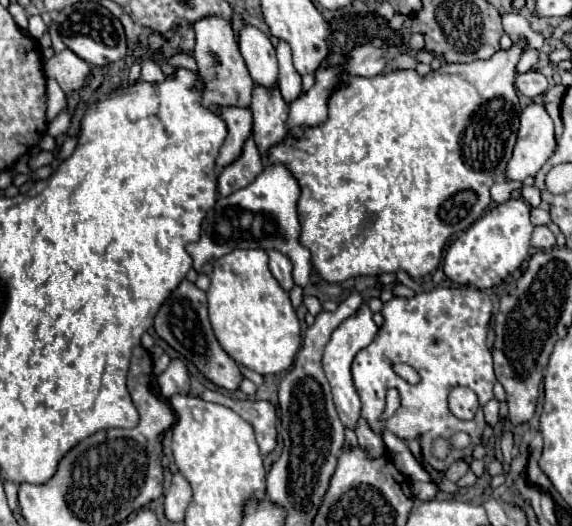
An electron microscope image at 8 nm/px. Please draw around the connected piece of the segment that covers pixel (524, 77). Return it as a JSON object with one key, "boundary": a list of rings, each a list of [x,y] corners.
{"boundary":[[[525,71],[517,73],[515,77],[515,89],[523,93],[525,97],[537,97],[547,91],[547,77],[539,71]]]}

